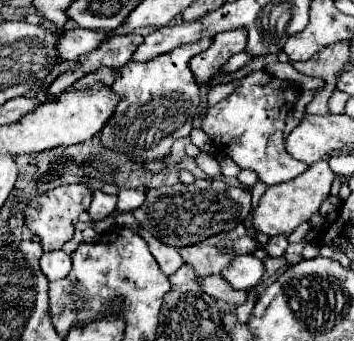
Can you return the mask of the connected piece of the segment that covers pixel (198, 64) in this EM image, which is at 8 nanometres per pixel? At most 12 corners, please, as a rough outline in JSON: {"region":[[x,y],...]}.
{"region":[[245,29],[217,33],[191,59],[197,81],[211,79],[247,45]]}

